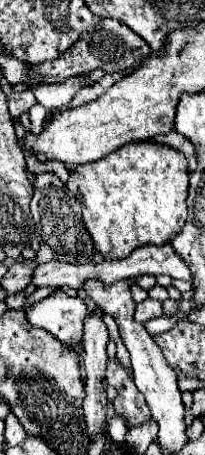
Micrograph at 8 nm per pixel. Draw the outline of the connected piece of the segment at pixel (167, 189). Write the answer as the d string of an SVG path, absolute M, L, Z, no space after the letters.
M155 141L129 143L113 151L111 155L93 161L91 165L79 165L69 173L67 189L81 195L83 205L83 221L95 241L95 249L105 255L107 261L123 259L133 249L143 245L163 245L167 243L185 223L187 217L187 185L189 185L189 169L187 159L177 149L167 145L159 145Z

